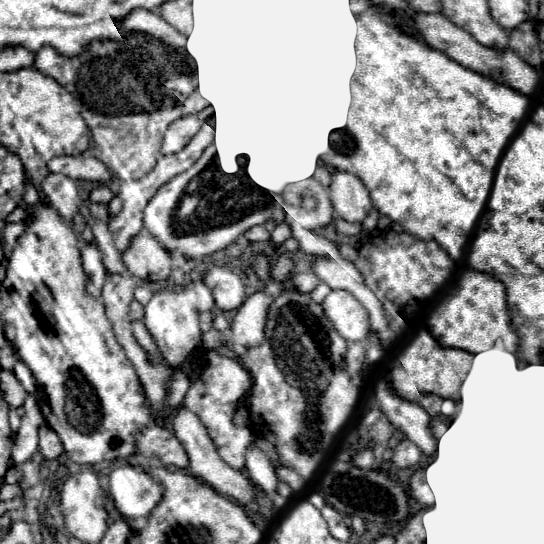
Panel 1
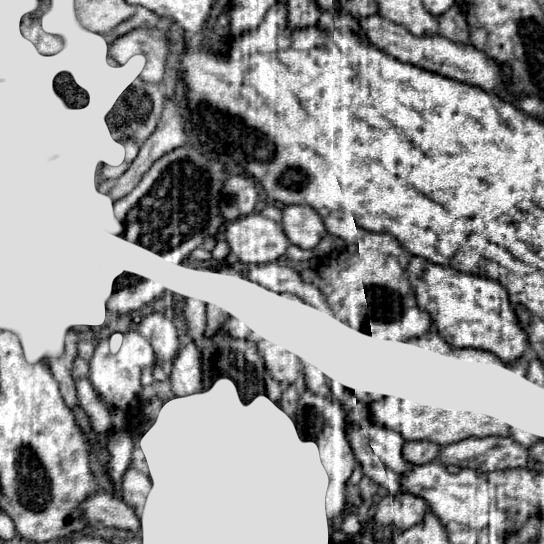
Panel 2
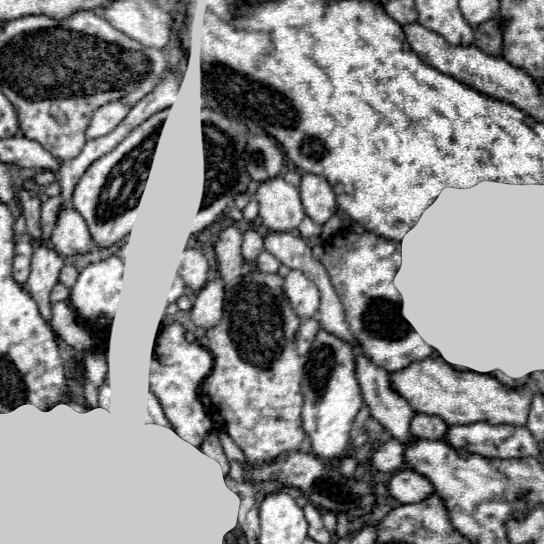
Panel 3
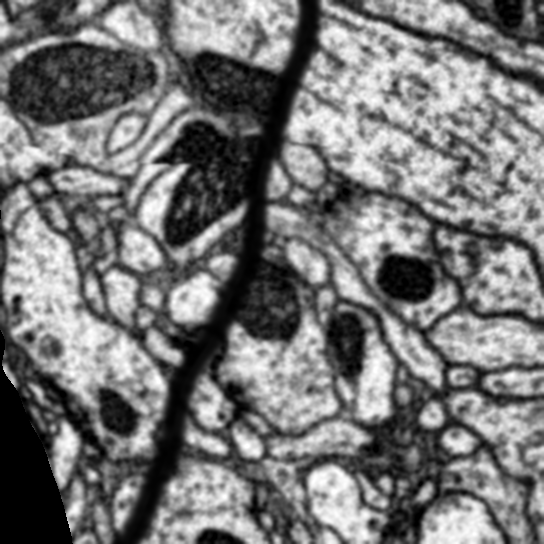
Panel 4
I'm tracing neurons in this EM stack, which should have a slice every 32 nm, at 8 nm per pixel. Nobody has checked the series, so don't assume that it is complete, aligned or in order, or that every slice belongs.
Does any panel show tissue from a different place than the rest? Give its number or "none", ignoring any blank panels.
none

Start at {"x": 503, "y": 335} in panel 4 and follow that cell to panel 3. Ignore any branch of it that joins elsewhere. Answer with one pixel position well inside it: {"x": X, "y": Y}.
{"x": 432, "y": 387}

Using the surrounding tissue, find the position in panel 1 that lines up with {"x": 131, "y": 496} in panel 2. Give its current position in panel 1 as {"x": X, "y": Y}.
{"x": 179, "y": 431}

